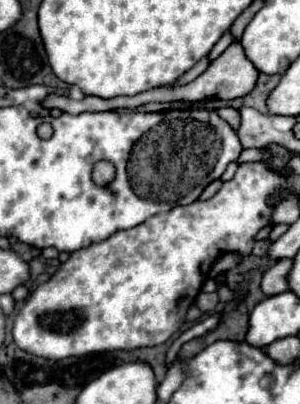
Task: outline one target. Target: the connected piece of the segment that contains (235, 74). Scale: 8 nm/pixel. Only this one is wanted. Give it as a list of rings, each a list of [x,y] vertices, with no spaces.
[[[233,43],[229,45],[215,61],[211,61],[211,65],[191,83],[187,85],[175,85],[175,87],[157,87],[157,89],[151,89],[151,91],[143,91],[139,95],[133,95],[133,97],[113,97],[113,99],[101,99],[101,97],[93,97],[93,95],[87,95],[83,97],[81,101],[73,101],[65,95],[47,95],[43,99],[43,107],[47,109],[61,109],[65,113],[85,113],[85,111],[113,111],[113,109],[137,109],[139,105],[145,105],[145,103],[171,103],[171,101],[189,101],[189,103],[195,103],[195,101],[203,101],[203,99],[209,99],[209,97],[217,97],[217,99],[237,99],[237,97],[243,97],[247,95],[255,83],[257,83],[257,77],[259,77],[259,71],[255,69],[255,65],[245,57],[245,51],[241,47],[241,43]]]

